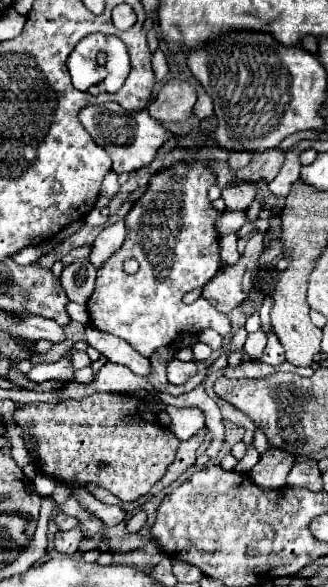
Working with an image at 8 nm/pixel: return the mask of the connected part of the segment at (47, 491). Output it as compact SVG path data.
M36 476L34 478L34 490L40 494L40 496L50 496L54 492L54 482L52 478L44 478L44 476Z

